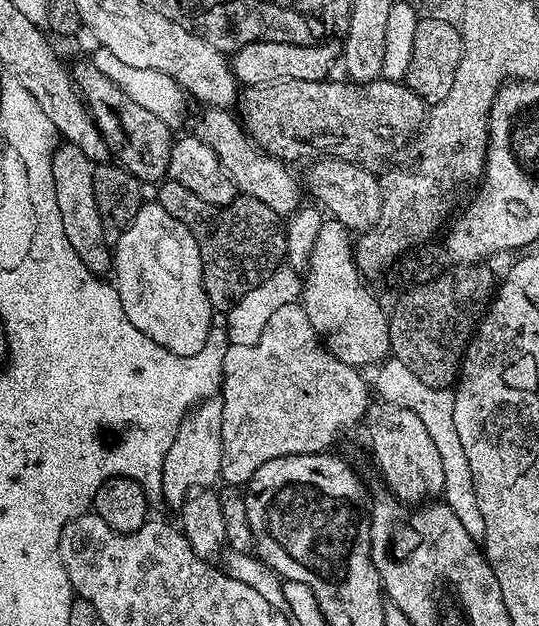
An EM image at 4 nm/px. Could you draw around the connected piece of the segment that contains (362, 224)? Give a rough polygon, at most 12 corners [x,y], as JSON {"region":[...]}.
{"region":[[318,158],[305,187],[346,228],[363,233],[382,209],[369,167]]}

